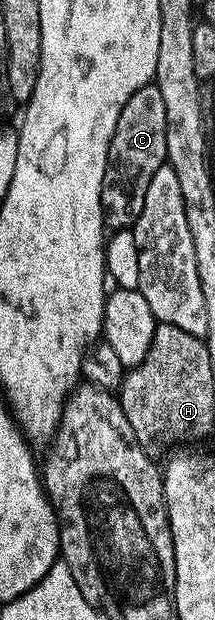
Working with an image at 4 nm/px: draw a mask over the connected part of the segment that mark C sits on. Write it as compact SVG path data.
M157 85L142 86L129 96L125 108L121 108L121 116L117 120L117 128L113 132L113 140L109 144L105 176L101 184L101 208L103 224L108 231L129 230L141 216L141 208L145 208L145 192L149 192L149 180L153 180L153 172L164 166L167 160L167 125L165 124L165 100L161 96L161 88Z

